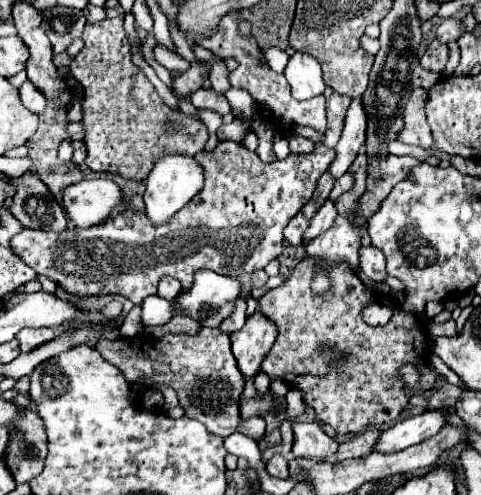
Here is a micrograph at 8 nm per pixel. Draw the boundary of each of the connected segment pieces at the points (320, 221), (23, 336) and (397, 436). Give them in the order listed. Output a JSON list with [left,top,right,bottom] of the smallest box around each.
[[304,201,338,241],[16,329,56,353],[374,411,444,453]]

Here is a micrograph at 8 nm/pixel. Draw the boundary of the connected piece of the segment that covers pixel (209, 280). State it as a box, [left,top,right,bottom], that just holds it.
[178,271,244,327]

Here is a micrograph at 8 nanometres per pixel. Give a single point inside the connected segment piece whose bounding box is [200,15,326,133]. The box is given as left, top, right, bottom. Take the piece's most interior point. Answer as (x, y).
(270, 90)

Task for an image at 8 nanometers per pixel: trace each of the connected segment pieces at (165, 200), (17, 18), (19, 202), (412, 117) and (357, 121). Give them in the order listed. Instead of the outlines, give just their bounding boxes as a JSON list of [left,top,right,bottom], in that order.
[[144,153,204,225],[12,1,72,109],[10,173,68,231],[396,89,432,147],[330,99,366,177]]

